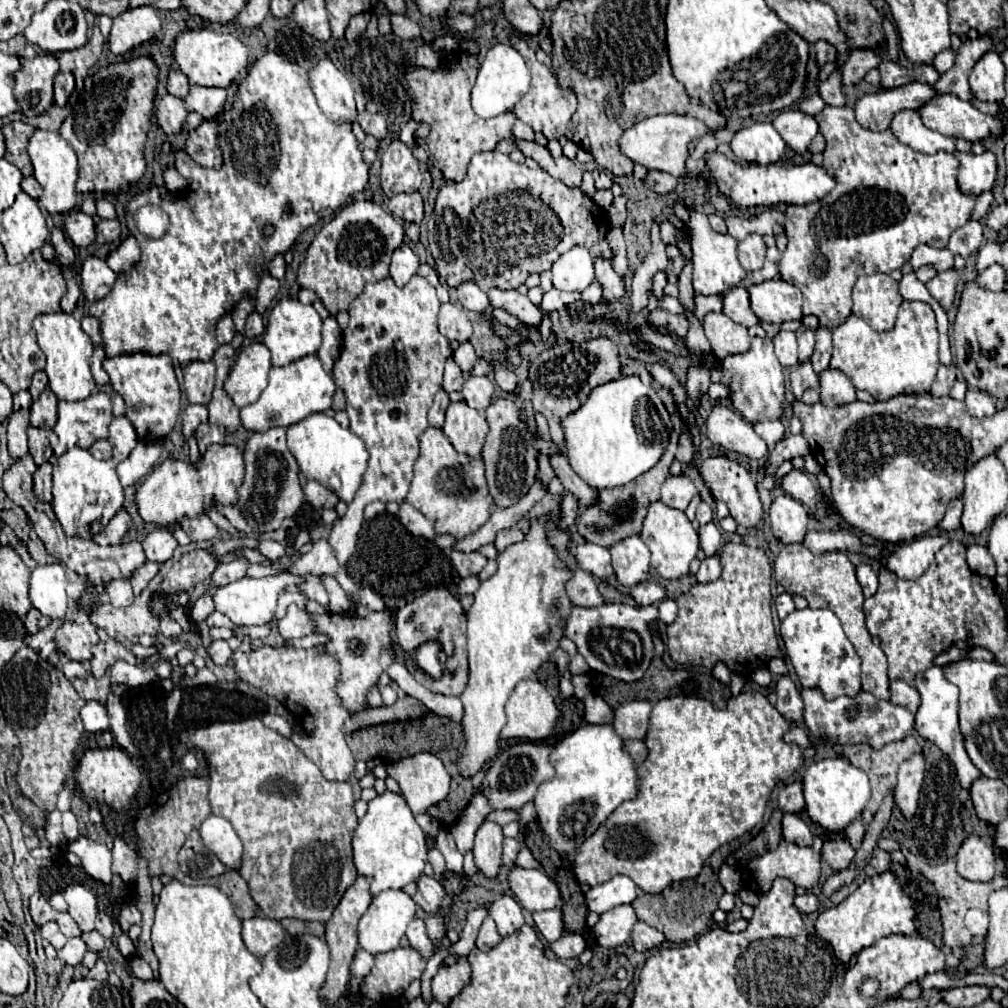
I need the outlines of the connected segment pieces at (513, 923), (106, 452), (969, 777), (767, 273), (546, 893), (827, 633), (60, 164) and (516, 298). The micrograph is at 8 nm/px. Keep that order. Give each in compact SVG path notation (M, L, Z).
M502 895L500 899L496 899L490 907L488 907L488 915L494 919L498 933L502 937L514 933L516 929L520 929L524 925L524 915L522 915L522 907L520 903L510 897L510 895Z
M98 439L92 447L90 447L90 453L96 457L96 459L110 459L112 457L112 447L106 439Z
M948 665L932 666L915 678L914 686L922 697L920 709L916 713L916 731L924 739L928 739L930 743L938 745L952 759L960 785L964 789L970 789L972 781L980 777L980 771L972 765L972 761L964 749L964 737L962 737L962 731L958 727L958 687L944 677L946 667Z
M770 247L768 255L766 255L766 263L764 263L764 269L756 271L752 281L754 283L762 283L762 281L768 281L768 279L774 279L778 277L778 249L776 247Z
M516 867L510 873L510 889L514 891L522 907L530 913L556 909L562 903L558 885L544 871L538 869Z
M806 607L802 611L792 611L782 621L780 635L802 687L820 687L826 699L836 699L840 695L852 697L860 691L860 657L830 609Z
M36 129L30 143L28 143L28 153L34 165L34 177L42 185L42 195L38 203L50 213L68 213L76 205L76 181L78 181L78 161L74 149L54 131L44 131Z
M492 287L488 291L492 307L504 307L508 313L518 317L524 325L540 325L540 311L538 307L518 291L502 291Z

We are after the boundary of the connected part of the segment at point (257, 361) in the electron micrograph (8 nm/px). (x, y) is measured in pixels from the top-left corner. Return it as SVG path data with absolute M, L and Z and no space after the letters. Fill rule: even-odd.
M250 343L238 353L238 359L226 379L226 393L238 407L254 403L268 383L270 349L264 343Z

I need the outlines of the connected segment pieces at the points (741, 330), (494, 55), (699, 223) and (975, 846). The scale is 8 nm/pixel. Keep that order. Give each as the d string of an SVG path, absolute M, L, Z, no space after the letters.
M708 313L704 317L704 331L718 359L724 359L734 353L744 353L750 347L748 329L734 323L724 313Z
M498 43L490 47L484 63L478 69L478 77L472 91L472 109L476 115L484 119L512 111L514 105L528 93L528 87L530 87L530 71L522 55L512 45Z
M688 209L690 219L688 219L688 227L692 231L692 251L694 251L694 277L692 277L692 287L694 287L694 295L716 295L722 293L730 287L740 285L746 277L748 271L738 263L736 257L736 239L730 235L720 235L716 233L710 223L708 217L700 211Z
M970 835L962 843L956 859L956 871L968 881L992 881L996 875L994 847L976 835Z

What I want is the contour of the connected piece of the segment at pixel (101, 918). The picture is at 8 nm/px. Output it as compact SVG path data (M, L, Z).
M98 913L98 917L96 917L96 931L104 939L112 939L112 935L114 935L114 921L106 913Z

